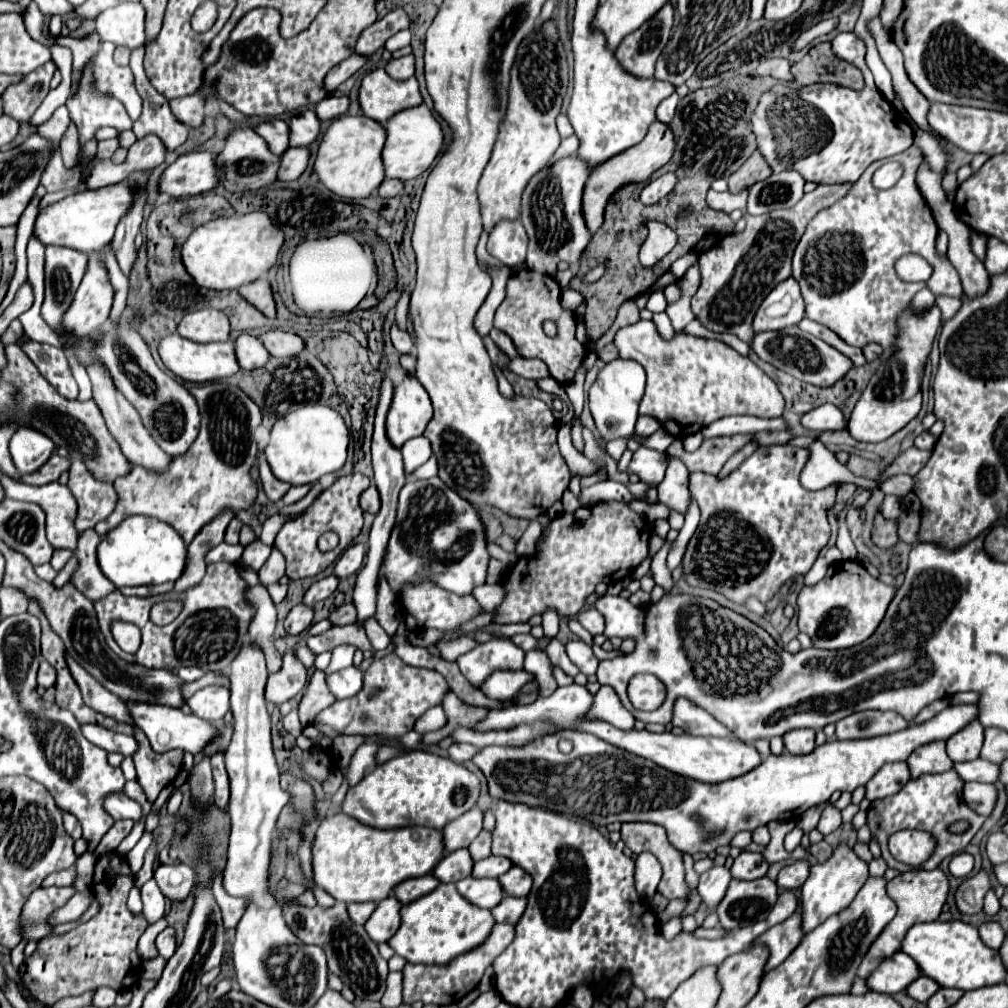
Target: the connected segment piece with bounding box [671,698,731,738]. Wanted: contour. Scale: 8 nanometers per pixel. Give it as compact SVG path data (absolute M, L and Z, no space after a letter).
M677 698L673 706L673 726L681 726L687 734L695 736L719 736L725 738L731 732L717 722L711 714L707 714L703 708L687 702L687 698Z

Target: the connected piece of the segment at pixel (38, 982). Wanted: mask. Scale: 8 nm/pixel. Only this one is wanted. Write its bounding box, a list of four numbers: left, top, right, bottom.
[21,850,147,1006]

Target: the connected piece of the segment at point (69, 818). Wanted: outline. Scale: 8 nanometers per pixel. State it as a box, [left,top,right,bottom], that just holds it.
[63,812,81,840]

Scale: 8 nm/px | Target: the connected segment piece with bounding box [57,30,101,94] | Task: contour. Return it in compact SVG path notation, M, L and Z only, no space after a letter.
M93 30L89 36L85 36L83 40L73 40L73 38L65 38L65 40L57 40L59 44L67 46L73 50L73 84L71 84L71 94L77 94L79 90L79 80L81 74L87 66L87 62L95 56L95 52L101 46L101 38L97 34L97 30Z

